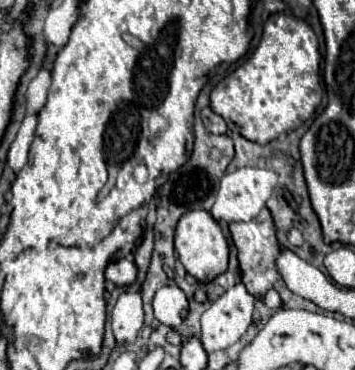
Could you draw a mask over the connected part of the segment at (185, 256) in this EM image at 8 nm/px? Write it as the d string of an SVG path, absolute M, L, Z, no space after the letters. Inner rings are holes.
M190 210L178 220L174 246L186 272L200 282L210 282L228 268L228 240L208 210Z

